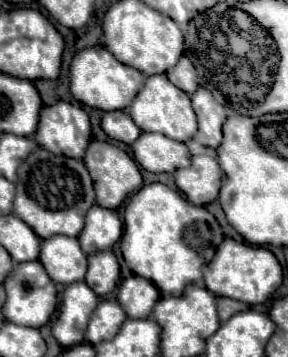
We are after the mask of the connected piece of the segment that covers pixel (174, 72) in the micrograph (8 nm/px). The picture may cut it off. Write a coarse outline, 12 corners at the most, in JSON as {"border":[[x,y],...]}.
{"border":[[185,54],[167,72],[177,88],[193,94],[199,88],[195,66]]}

